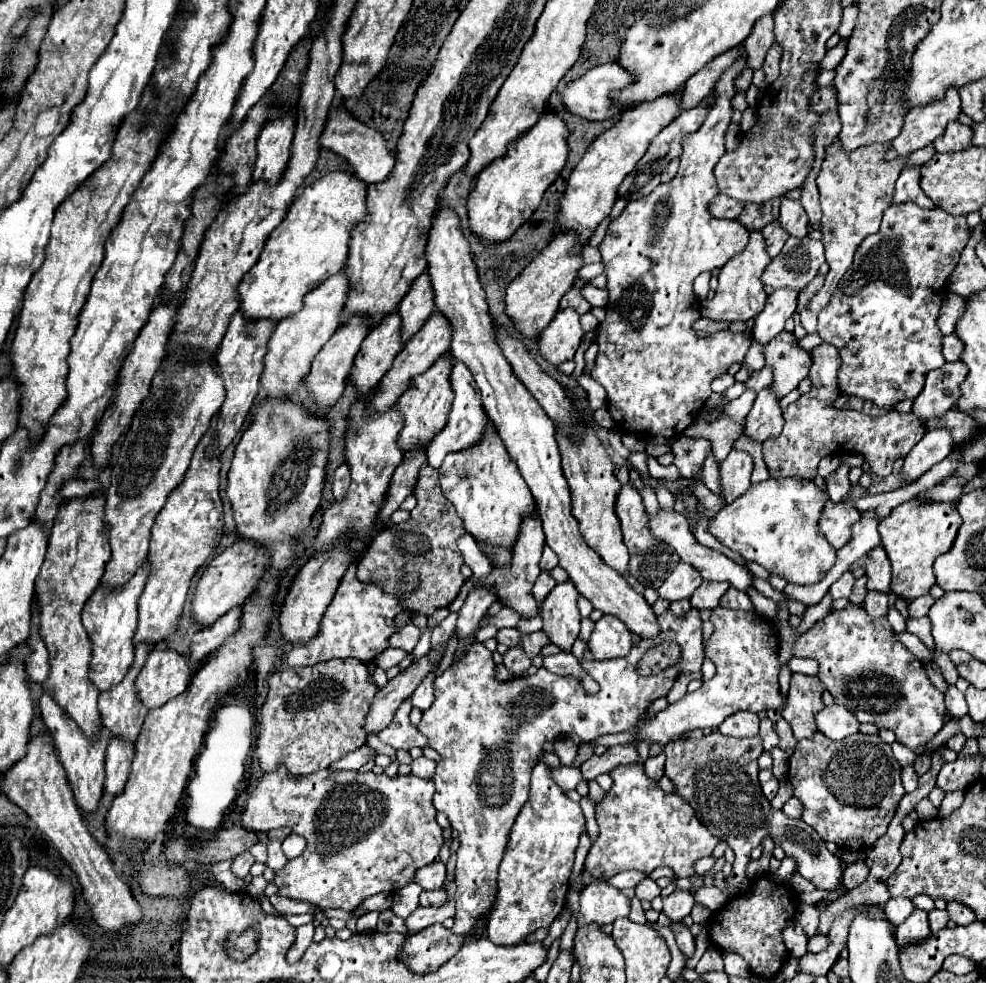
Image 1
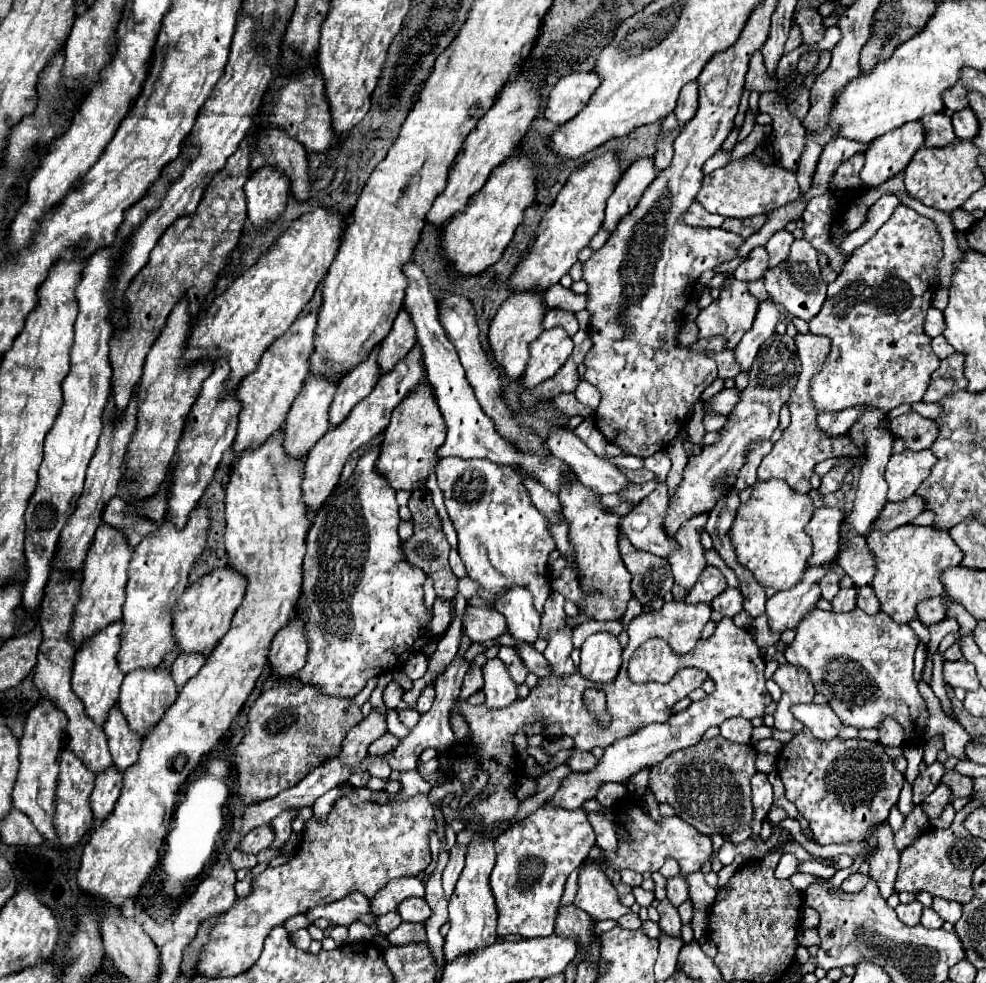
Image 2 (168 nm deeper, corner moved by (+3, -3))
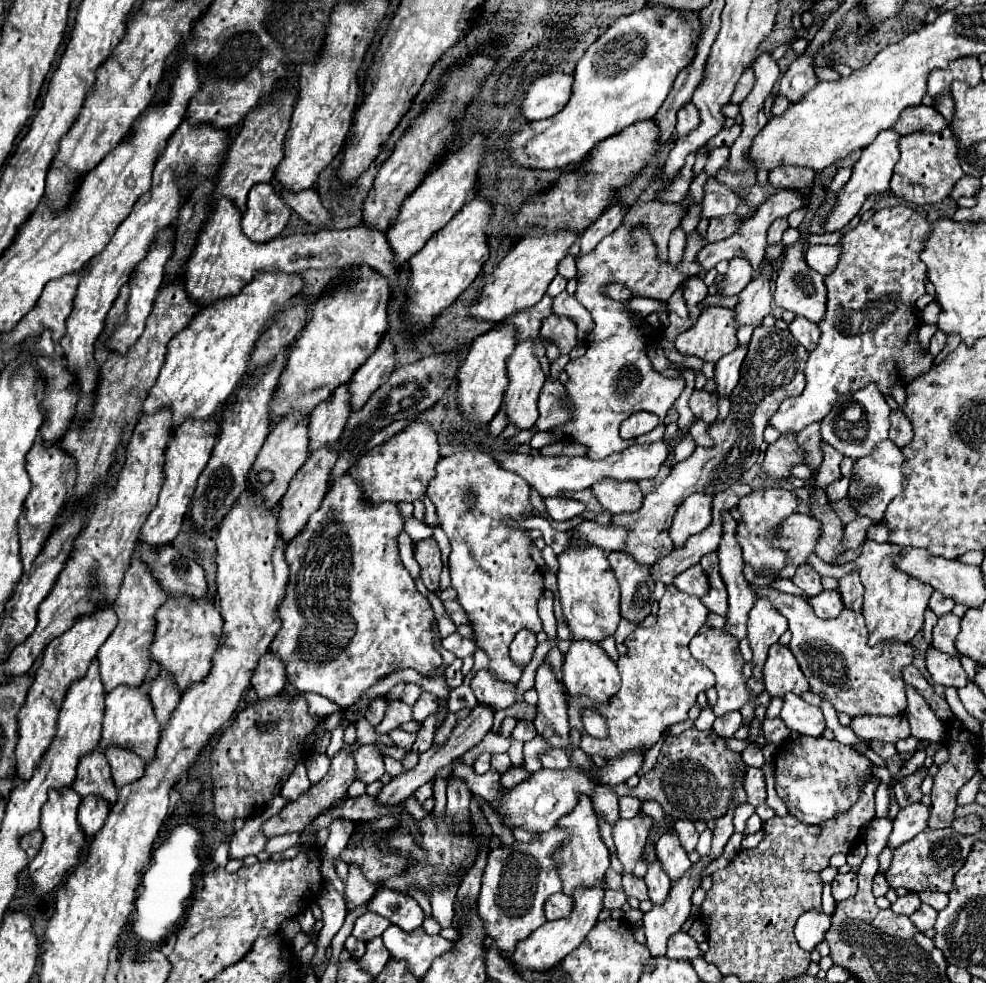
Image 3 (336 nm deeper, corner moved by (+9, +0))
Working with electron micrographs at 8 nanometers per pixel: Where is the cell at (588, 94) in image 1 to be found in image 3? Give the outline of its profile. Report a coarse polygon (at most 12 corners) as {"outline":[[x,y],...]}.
{"outline":[[572,75],[532,81],[522,101],[528,121],[556,115],[570,99]]}

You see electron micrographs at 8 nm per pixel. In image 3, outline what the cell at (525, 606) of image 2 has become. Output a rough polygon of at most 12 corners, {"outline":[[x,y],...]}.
{"outline":[[526,629],[510,645],[510,657],[526,667],[538,645],[536,635]]}

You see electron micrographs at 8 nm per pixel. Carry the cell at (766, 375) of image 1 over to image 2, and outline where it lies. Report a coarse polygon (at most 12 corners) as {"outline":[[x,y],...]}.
{"outline":[[724,388],[708,400],[728,416],[740,398],[740,390]]}

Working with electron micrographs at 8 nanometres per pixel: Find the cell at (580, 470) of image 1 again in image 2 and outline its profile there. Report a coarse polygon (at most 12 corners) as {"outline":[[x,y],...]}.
{"outline":[[578,482],[560,488],[586,590],[582,612],[620,620],[632,596],[620,516]]}

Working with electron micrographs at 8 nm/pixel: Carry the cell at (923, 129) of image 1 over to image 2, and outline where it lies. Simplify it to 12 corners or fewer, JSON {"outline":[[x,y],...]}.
{"outline":[[920,120],[882,134],[860,178],[880,186],[924,146]]}

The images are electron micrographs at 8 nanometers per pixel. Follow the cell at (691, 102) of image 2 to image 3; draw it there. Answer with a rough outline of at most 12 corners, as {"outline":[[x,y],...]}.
{"outline":[[686,103],[678,111],[678,137],[698,127],[700,113],[694,103]]}

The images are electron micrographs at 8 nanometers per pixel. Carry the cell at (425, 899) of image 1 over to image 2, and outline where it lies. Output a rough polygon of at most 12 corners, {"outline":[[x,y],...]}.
{"outline":[[406,898],[404,922],[426,922],[432,910],[424,898]]}

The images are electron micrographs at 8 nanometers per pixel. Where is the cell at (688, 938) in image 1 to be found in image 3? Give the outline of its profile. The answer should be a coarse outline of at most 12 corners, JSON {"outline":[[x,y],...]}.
{"outline":[[660,861],[648,867],[644,881],[652,903],[664,903],[670,877]]}

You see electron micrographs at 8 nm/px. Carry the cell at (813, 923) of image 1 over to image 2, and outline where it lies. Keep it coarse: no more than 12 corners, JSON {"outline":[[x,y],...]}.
{"outline":[[802,928],[800,946],[820,944],[816,928]]}

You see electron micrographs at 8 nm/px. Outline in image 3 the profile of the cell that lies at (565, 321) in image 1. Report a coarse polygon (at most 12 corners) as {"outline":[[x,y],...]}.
{"outline":[[532,343],[506,361],[502,409],[508,425],[530,429],[544,383]]}

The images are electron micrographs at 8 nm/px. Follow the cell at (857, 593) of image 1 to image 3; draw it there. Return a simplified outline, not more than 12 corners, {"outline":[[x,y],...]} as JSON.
{"outline":[[838,591],[810,597],[820,619],[834,619],[844,609]]}

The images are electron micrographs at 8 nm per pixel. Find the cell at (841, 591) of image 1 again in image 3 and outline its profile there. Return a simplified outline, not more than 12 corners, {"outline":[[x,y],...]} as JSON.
{"outline":[[810,565],[798,567],[792,583],[808,597],[822,591],[820,575]]}

